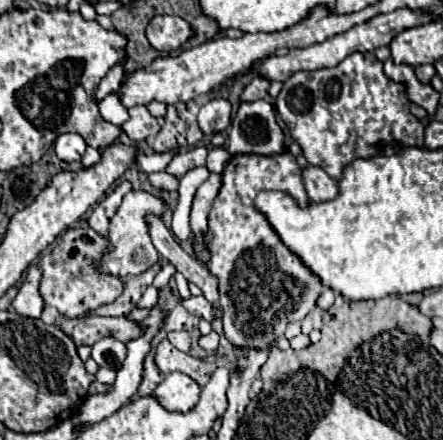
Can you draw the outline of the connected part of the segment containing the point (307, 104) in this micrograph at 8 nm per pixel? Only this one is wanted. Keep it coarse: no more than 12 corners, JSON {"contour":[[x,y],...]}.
{"contour":[[372,52],[292,74],[276,110],[308,164],[424,148]]}

